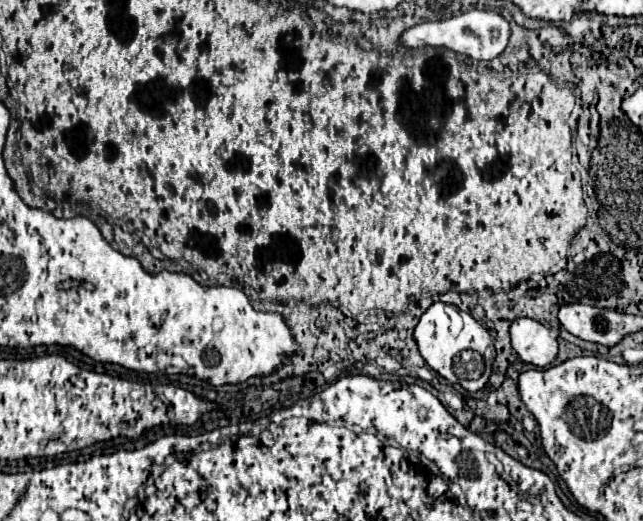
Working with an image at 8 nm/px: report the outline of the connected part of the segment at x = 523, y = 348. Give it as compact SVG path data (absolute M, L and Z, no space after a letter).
M516 319L510 327L510 337L518 357L538 369L548 367L558 355L558 341L542 323L534 319Z

